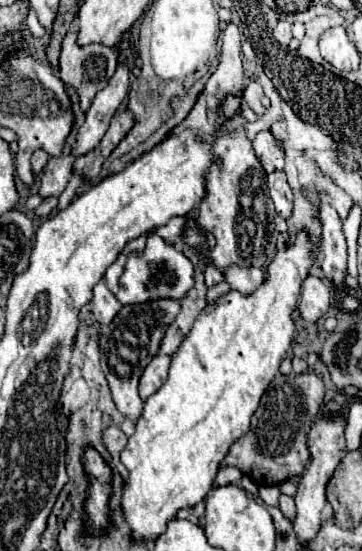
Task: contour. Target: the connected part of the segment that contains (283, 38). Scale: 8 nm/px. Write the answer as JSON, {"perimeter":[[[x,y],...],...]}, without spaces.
{"perimeter":[[[280,19],[278,25],[274,27],[274,39],[280,43],[280,45],[288,45],[292,41],[292,31],[290,31],[292,23],[290,21],[284,21]]]}

